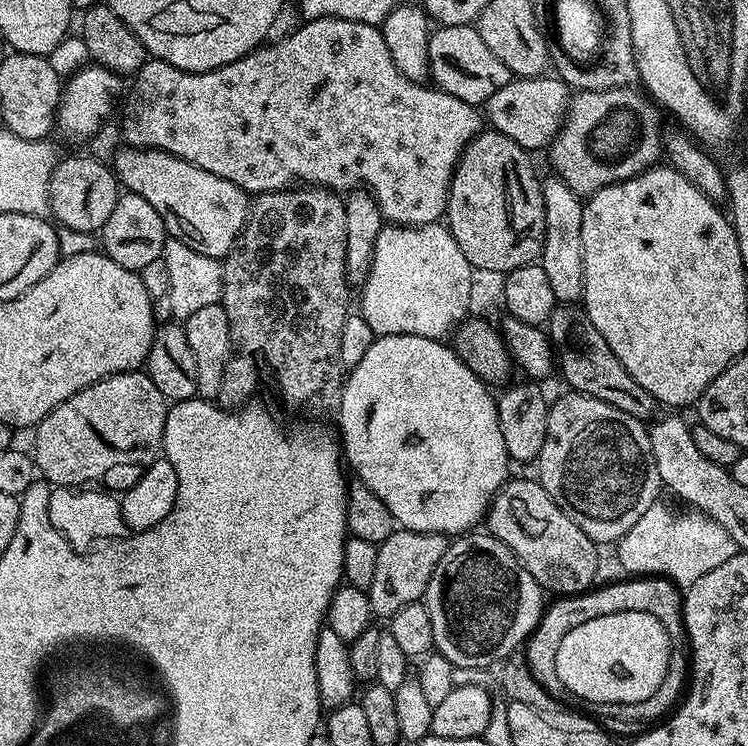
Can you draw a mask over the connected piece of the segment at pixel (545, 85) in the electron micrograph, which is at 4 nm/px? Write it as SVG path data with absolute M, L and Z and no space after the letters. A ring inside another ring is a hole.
M548 75L513 78L506 86L494 90L494 94L490 94L490 98L486 101L487 123L489 120L492 123L489 125L495 131L506 134L506 138L514 138L518 146L529 150L547 149L552 139L560 133L570 99L569 85L565 84L559 75Z

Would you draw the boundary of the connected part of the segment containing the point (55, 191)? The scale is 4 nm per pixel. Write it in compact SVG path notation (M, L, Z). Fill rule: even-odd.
M68 156L57 163L48 183L48 207L57 225L75 232L99 233L118 195L115 171L92 156ZM117 188L117 189L116 189Z

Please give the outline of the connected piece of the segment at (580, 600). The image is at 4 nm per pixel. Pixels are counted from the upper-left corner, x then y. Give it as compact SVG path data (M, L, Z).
M621 578L621 580L614 581L613 584L602 584L589 588L587 592L561 595L559 598L553 599L556 600L553 604L551 601L545 607L544 611L540 614L540 619L544 621L544 624L541 624L540 621L536 624L536 629L528 635L526 647L523 649L523 654L530 666L530 674L534 674L536 681L551 696L559 697L562 689L560 687L560 679L558 678L556 651L558 646L562 646L562 638L566 638L566 634L570 634L570 630L574 630L574 626L582 626L582 622L586 622L590 618L602 618L606 614L616 614L616 608L624 608L624 604L636 604L636 608L648 608L646 614L656 612L654 618L664 616L662 626L664 627L665 624L668 624L666 628L672 628L672 636L676 636L676 647L672 649L670 667L666 678L662 678L662 686L658 686L658 690L654 690L654 694L650 694L650 698L646 698L646 702L634 702L633 704L602 702L595 705L594 712L597 712L595 715L601 721L659 721L665 714L671 713L674 705L681 699L682 693L686 688L686 677L690 672L690 645L688 643L688 636L680 636L680 626L684 623L684 618L681 617L676 620L676 600L672 600L672 592L668 592L668 582L666 584L632 584L628 578Z

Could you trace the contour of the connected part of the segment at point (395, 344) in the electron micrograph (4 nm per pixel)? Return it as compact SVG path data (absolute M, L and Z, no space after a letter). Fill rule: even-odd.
M394 334L393 336L376 336L373 344L360 356L356 365L351 365L347 373L344 386L340 389L340 436L342 441L342 456L347 467L356 471L355 479L365 484L382 502L386 502L386 510L396 519L397 525L405 532L433 532L449 538L455 538L461 534L468 534L477 527L476 524L485 519L487 510L492 504L492 499L497 492L504 487L509 479L508 467L510 461L506 442L502 442L502 426L498 426L498 410L496 409L497 397L493 389L466 366L463 357L459 355L455 347L449 346L444 340L431 340L414 334Z

